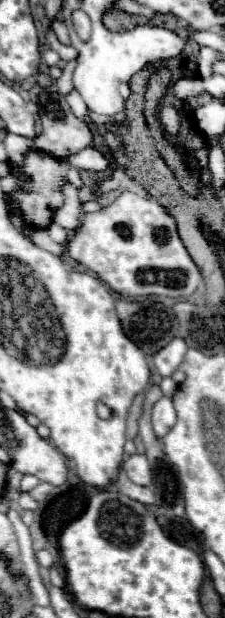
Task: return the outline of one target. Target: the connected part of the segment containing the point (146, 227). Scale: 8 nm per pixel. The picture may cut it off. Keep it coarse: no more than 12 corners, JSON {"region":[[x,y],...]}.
{"region":[[130,191],[66,255],[122,297],[188,297],[202,273],[170,211]]}

